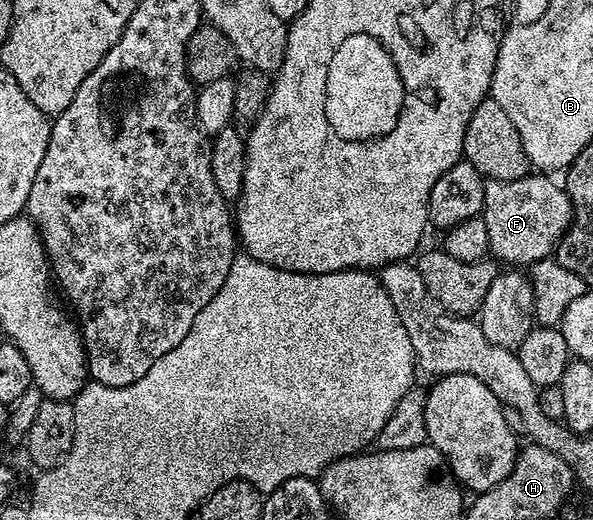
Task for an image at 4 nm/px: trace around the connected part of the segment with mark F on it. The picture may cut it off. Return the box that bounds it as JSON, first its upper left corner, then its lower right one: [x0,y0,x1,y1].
[482,172,572,268]

